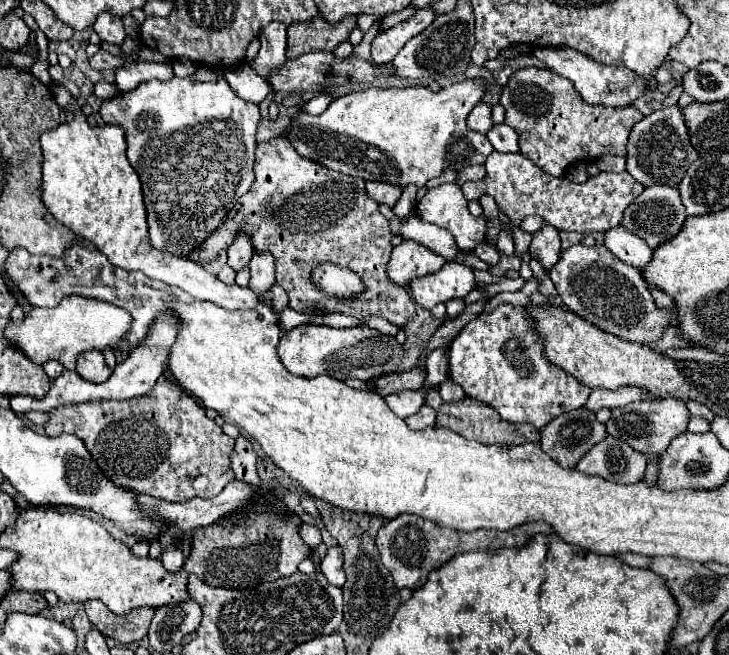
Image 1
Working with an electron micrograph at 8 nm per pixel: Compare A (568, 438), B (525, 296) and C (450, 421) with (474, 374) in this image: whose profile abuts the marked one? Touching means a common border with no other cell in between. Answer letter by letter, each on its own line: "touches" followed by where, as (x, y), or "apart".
A: touches (561, 414)
B: touches (503, 304)
C: touches (499, 413)

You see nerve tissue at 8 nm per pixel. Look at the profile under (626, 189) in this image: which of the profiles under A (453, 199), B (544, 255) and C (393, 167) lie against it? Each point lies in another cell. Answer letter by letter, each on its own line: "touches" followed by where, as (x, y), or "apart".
A: touches (464, 194)
B: touches (551, 224)
C: touches (488, 156)

